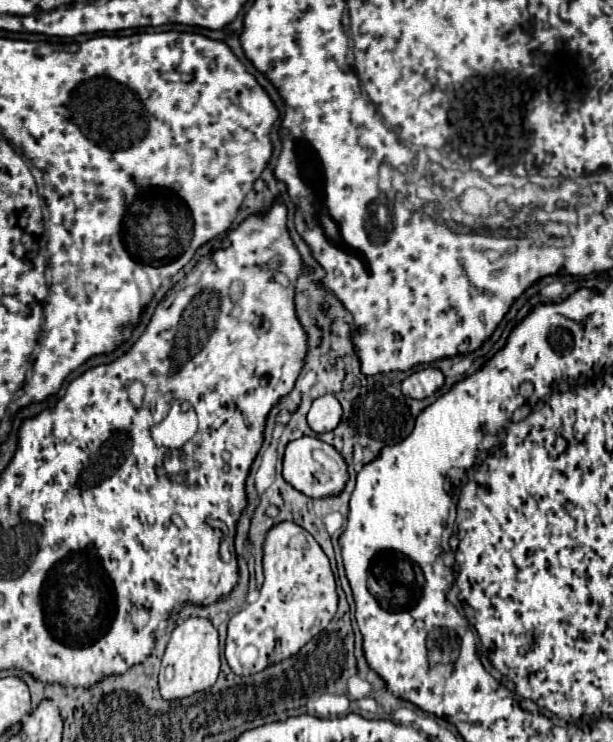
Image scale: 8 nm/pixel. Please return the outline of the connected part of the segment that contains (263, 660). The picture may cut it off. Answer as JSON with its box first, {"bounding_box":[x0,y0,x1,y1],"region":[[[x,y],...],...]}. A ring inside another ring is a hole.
{"bounding_box":[225,522,339,676],"region":[[[281,522],[269,530],[265,538],[263,568],[265,582],[261,586],[259,598],[229,620],[225,660],[229,668],[239,676],[251,676],[273,662],[283,662],[295,656],[313,636],[325,630],[339,604],[329,558],[315,542],[315,538],[295,522]],[[249,644],[253,644],[259,652],[253,668],[245,668],[239,660],[241,650]]]}

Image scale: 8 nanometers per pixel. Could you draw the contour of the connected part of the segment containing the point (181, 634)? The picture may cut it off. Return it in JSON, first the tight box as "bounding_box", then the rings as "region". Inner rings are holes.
{"bounding_box":[159,618,219,700],"region":[[[187,618],[181,622],[167,644],[159,672],[159,692],[165,700],[177,700],[193,696],[215,684],[219,674],[219,636],[217,628],[205,618]]]}

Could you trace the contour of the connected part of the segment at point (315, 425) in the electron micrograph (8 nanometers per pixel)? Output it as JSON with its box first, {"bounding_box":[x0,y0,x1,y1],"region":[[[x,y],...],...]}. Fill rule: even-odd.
{"bounding_box":[307,394,341,434],"region":[[[325,394],[325,396],[317,398],[309,410],[307,422],[309,422],[311,430],[315,430],[317,434],[335,430],[341,422],[341,404],[337,402],[337,398],[333,394]]]}

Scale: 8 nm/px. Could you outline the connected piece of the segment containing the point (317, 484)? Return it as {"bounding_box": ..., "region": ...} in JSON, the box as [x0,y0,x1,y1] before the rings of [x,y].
{"bounding_box":[283,436,349,498],"region":[[[303,436],[299,440],[293,440],[285,448],[285,458],[283,458],[283,478],[303,492],[309,498],[329,498],[329,496],[339,496],[341,490],[345,488],[345,482],[349,480],[347,476],[347,466],[345,460],[333,446],[321,442],[319,438]]]}

